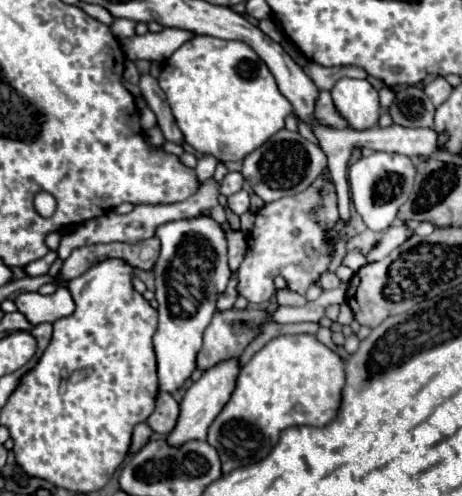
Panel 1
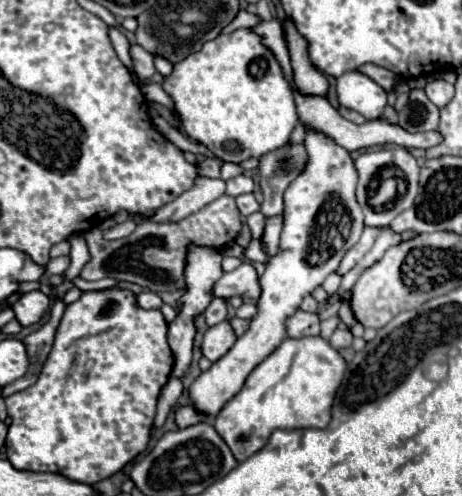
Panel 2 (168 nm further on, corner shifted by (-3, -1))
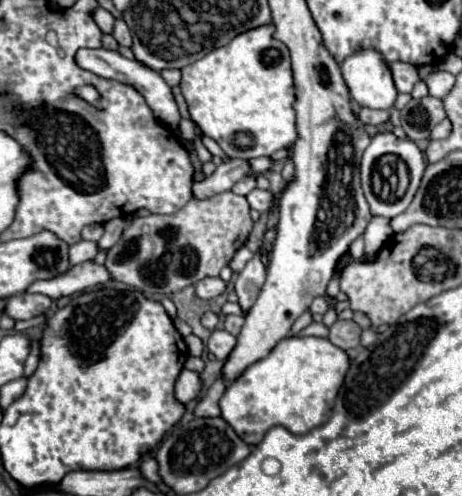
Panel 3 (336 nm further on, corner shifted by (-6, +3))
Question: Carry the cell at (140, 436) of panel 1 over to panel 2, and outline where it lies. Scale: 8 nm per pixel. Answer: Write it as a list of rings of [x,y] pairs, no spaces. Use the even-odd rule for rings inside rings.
[[[171,378],[171,380],[163,386],[161,396],[159,396],[159,404],[157,404],[157,416],[155,416],[153,428],[161,428],[161,426],[165,424],[165,420],[167,420],[167,416],[169,416],[173,404],[175,404],[175,400],[177,400],[179,394],[181,394],[181,390],[183,390],[183,384],[181,384],[179,378]]]

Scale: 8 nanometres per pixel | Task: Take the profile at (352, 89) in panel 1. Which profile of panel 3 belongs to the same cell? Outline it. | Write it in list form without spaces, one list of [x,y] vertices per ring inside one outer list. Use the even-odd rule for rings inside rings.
[[[358,50],[340,66],[350,94],[360,106],[390,108],[394,104],[398,90],[394,88],[390,66],[380,50]]]

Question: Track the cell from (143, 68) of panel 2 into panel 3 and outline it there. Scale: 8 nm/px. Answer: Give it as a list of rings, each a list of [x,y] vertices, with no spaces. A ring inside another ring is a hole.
[[[116,18],[116,20],[114,20],[114,30],[112,30],[112,36],[116,38],[116,42],[118,42],[120,46],[126,46],[126,48],[130,48],[130,46],[132,46],[132,36],[130,36],[130,30],[128,30],[128,26],[126,26],[126,22],[124,22],[122,18]]]

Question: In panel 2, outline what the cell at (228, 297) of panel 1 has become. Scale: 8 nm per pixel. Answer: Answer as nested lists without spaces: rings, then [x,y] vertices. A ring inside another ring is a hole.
[[[213,298],[213,302],[205,312],[205,322],[207,326],[215,326],[223,320],[227,320],[227,302],[223,298]]]

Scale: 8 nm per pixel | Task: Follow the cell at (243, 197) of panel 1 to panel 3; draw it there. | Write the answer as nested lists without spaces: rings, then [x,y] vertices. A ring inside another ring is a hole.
[[[256,188],[256,190],[252,190],[246,198],[248,198],[248,202],[250,202],[250,208],[254,208],[254,210],[258,210],[258,212],[268,212],[268,210],[270,210],[270,204],[272,204],[272,200],[274,200],[274,194],[272,194],[270,190],[260,190],[260,188]]]

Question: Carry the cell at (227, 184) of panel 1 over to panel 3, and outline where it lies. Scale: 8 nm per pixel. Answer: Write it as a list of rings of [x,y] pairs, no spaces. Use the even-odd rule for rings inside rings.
[[[250,176],[250,178],[240,180],[238,184],[234,184],[232,192],[234,192],[234,194],[240,194],[240,196],[246,196],[246,194],[248,194],[248,192],[252,192],[254,188],[256,188],[256,180]]]

